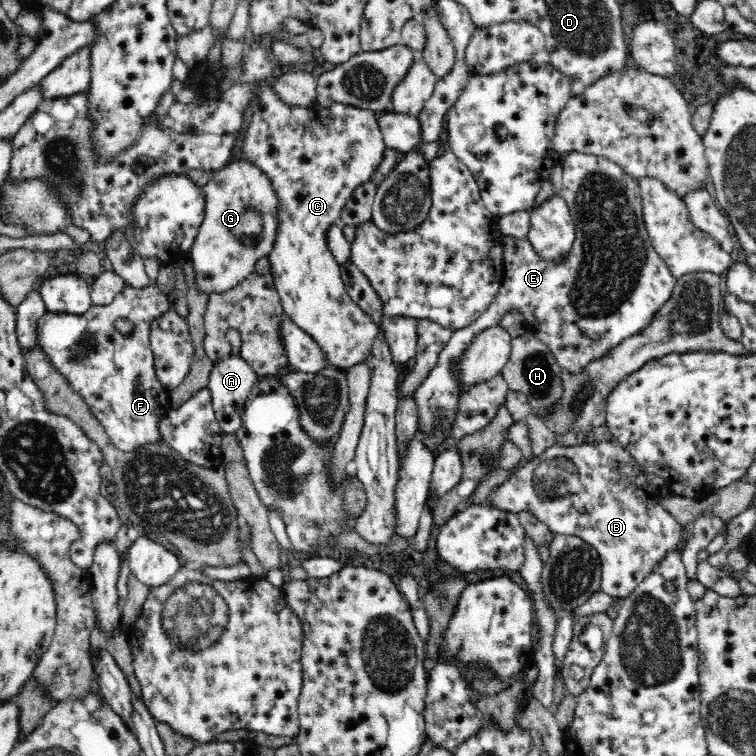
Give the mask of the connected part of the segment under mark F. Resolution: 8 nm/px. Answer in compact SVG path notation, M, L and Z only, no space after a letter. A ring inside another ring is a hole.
M153 282L141 288L126 286L111 303L106 306L93 304L86 314L47 312L37 323L36 346L46 353L56 375L62 375L72 391L83 398L112 444L123 452L162 437L159 424L170 410L171 402L169 391L164 389L154 373L148 333L152 320L170 308L167 294ZM117 318L134 322L136 330L132 336L124 337L115 332Z

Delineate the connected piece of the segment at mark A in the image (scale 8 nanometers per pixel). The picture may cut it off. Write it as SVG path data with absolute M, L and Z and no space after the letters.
M233 354L212 367L208 388L224 433L235 433L241 427L245 400L260 379L244 359Z

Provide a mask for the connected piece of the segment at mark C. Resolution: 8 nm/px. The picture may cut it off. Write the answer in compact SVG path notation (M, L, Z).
M268 81L257 85L250 109L250 122L240 136L240 158L250 161L266 174L276 193L278 224L268 258L273 284L286 316L323 348L330 367L347 370L367 362L370 360L373 342L383 329L346 293L340 269L342 264L336 261L330 251L327 232L340 221L340 212L353 190L360 183L370 180L380 163L386 146L378 113L338 101L332 102L330 106L321 106L316 100L310 106L290 106L278 98Z

